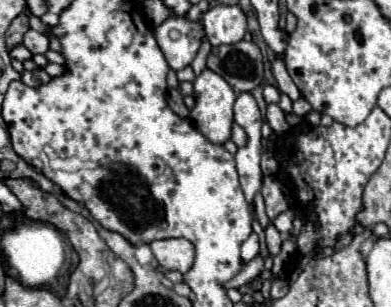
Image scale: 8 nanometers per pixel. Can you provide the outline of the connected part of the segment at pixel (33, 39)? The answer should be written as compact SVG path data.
M29 29L23 37L23 45L35 55L35 53L45 53L49 49L49 39L43 33L37 33L33 29Z

